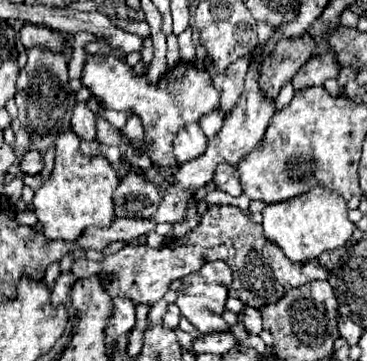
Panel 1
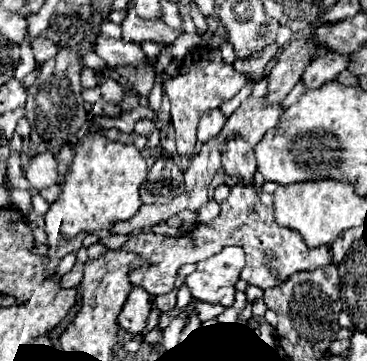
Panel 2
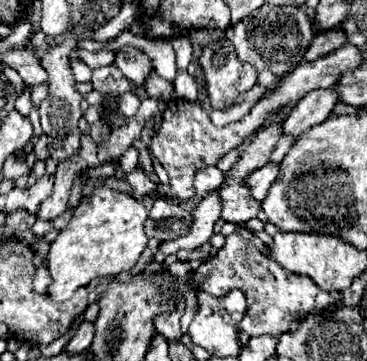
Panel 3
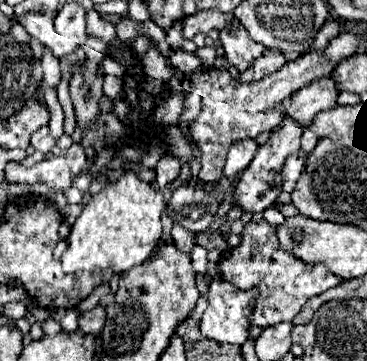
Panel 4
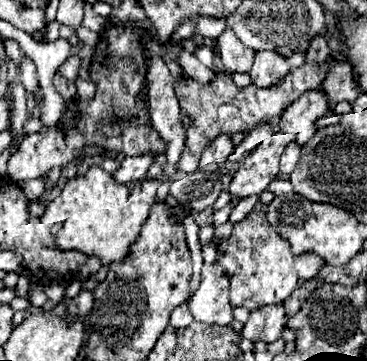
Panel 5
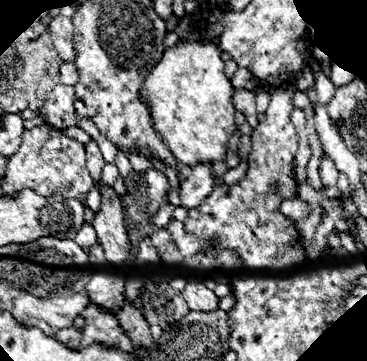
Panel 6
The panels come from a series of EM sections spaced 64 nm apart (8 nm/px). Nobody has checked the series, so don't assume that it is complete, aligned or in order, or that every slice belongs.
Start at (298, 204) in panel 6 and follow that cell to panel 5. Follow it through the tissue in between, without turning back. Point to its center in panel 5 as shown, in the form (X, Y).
(86, 89)

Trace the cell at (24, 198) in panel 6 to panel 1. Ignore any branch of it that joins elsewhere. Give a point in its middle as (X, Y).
(302, 230)

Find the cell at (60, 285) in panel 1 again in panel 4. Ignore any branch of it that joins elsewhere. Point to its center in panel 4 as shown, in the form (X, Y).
(89, 325)

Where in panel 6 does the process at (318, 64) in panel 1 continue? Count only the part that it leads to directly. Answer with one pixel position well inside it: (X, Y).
(104, 285)

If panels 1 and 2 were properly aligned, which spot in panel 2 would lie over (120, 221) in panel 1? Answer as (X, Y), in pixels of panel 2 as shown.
(141, 206)

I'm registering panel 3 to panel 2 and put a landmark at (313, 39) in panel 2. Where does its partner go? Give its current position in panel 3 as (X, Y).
(301, 75)

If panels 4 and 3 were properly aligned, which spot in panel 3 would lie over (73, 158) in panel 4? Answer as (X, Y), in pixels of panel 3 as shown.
(48, 183)

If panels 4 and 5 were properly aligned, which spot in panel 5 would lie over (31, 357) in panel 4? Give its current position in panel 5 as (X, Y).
(23, 329)

